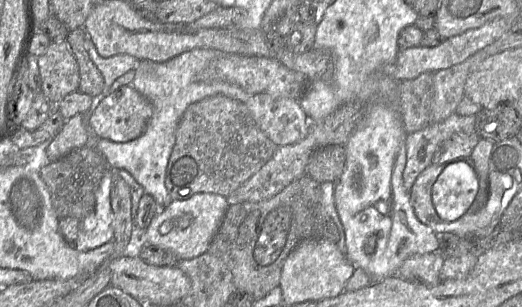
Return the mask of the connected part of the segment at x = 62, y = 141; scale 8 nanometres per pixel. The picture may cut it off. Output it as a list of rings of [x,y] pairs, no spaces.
[[[87,110],[85,115],[75,115],[67,119],[62,130],[47,147],[48,164],[58,161],[76,149],[89,146],[88,120],[90,115]]]

